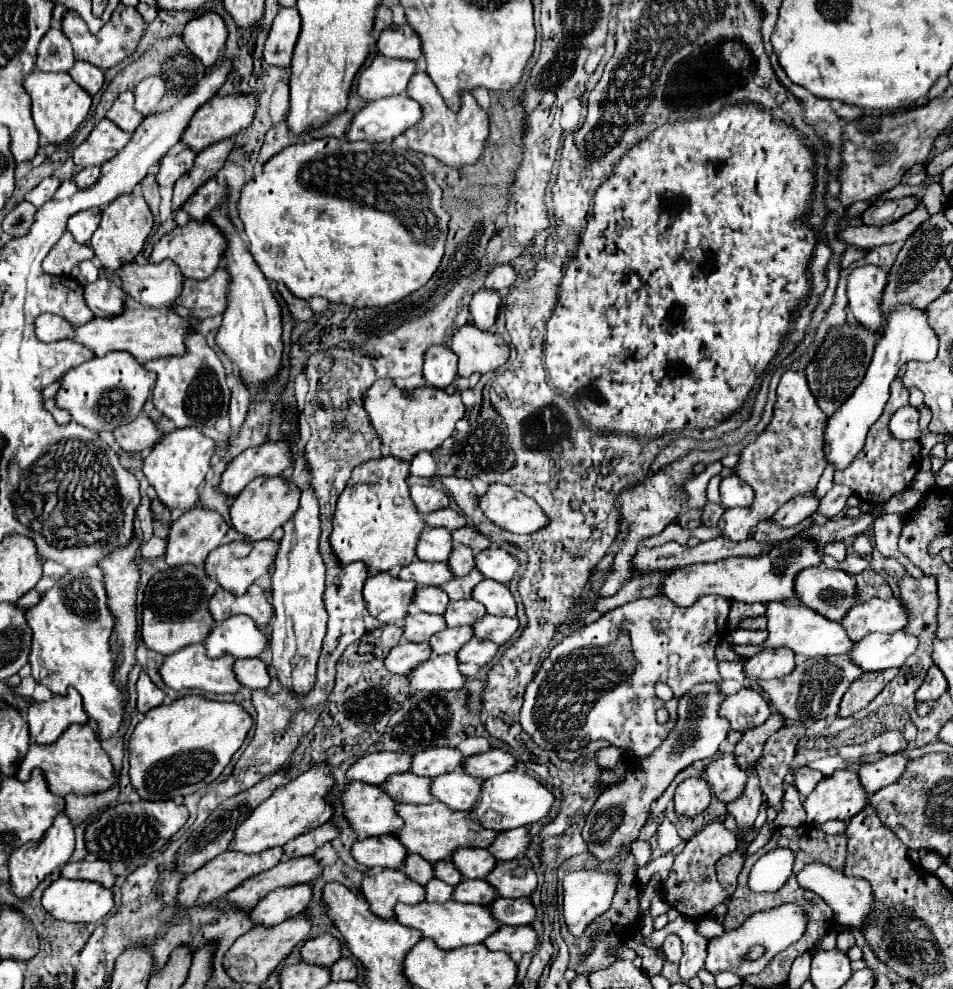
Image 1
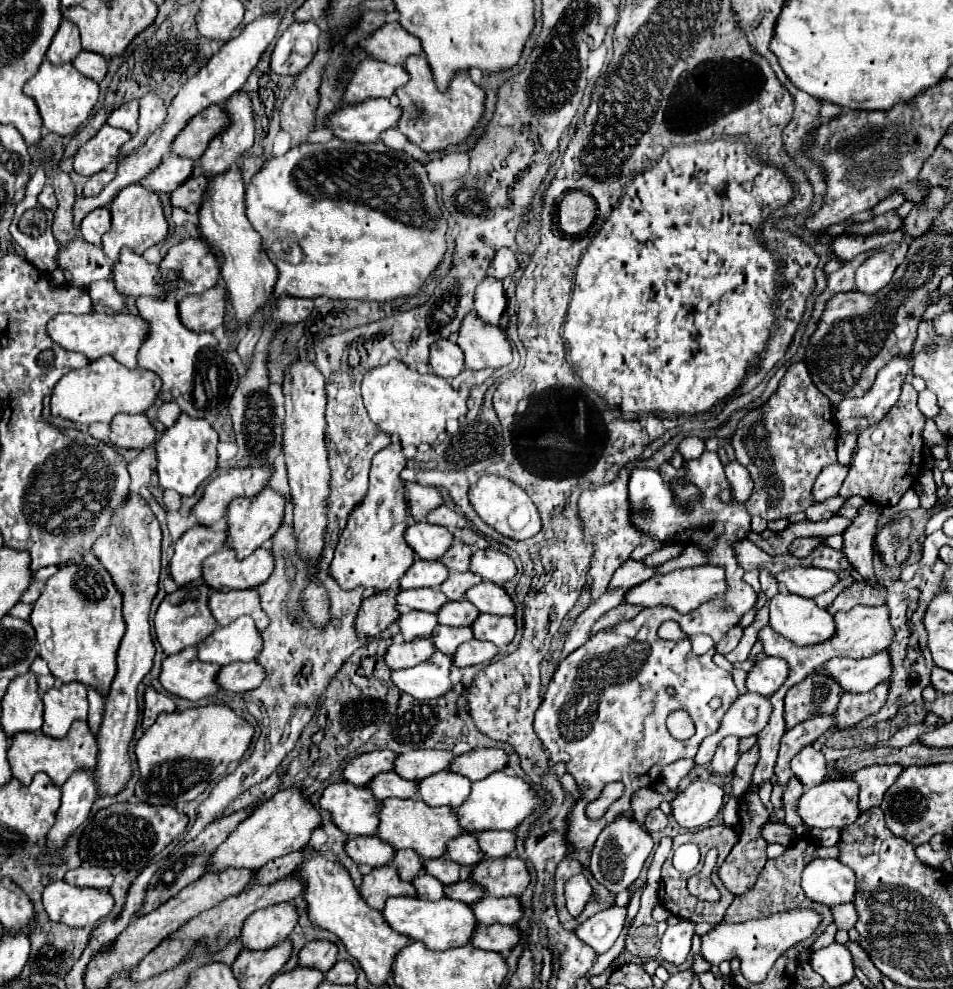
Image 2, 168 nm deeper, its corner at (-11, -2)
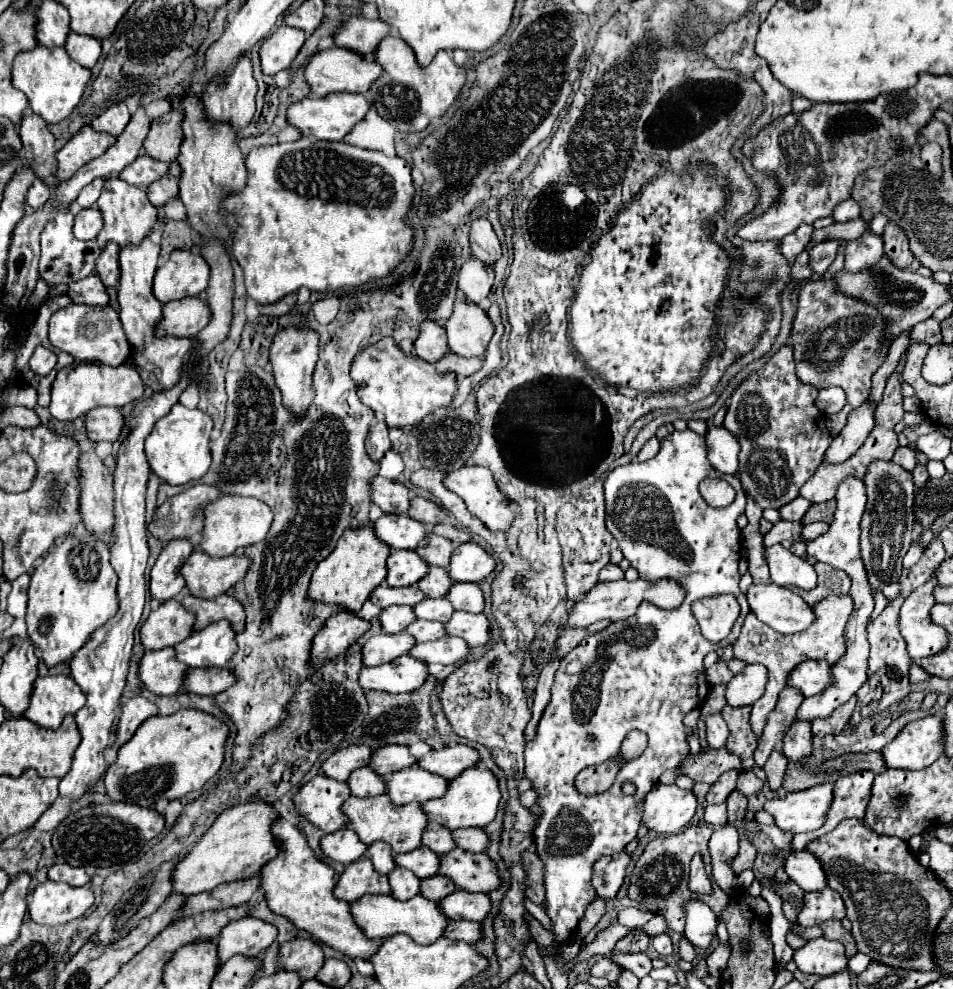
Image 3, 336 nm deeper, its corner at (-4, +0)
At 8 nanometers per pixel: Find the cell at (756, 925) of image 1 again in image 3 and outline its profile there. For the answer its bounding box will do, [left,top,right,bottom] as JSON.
[684,898,718,948]

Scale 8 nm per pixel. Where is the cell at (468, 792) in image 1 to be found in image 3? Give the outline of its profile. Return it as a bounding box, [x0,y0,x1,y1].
[384,766,448,806]

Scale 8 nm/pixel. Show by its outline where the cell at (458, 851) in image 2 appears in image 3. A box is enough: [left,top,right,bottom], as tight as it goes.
[422,822,456,856]

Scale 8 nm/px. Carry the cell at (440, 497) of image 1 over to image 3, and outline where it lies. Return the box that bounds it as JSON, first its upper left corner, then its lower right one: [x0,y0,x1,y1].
[370,476,410,514]

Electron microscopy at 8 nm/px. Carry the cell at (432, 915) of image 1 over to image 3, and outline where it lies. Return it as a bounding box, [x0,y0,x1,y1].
[350,894,448,944]

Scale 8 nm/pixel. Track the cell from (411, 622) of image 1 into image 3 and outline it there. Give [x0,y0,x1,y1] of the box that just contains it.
[378,606,414,634]

